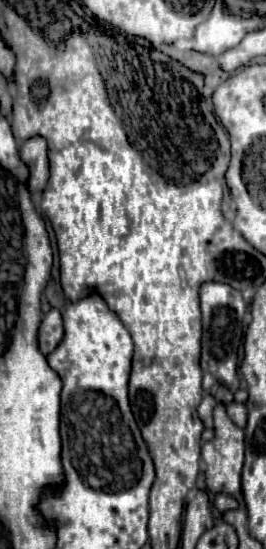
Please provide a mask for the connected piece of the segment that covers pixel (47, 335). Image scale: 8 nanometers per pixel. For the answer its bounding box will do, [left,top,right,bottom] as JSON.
[39,310,63,356]

